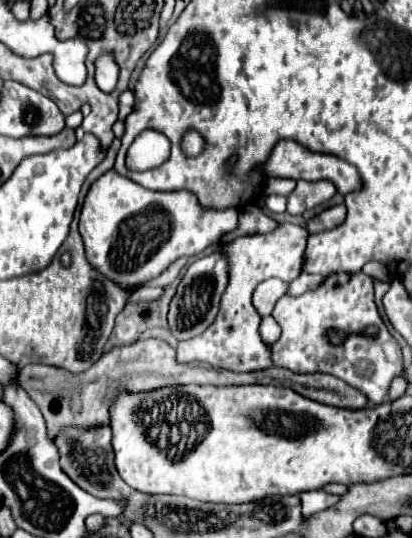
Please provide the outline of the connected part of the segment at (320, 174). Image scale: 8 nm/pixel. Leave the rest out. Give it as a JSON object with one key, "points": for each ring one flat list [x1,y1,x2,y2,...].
{"points":[[278,140,260,170,264,176,274,176,274,178,292,178,292,180,322,180,322,178,326,178,326,180,334,182,338,192,344,196,362,188,360,174,352,164,346,164,340,158,334,158,328,154,308,152,304,146,296,144,294,140]]}

